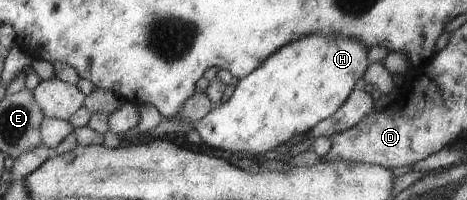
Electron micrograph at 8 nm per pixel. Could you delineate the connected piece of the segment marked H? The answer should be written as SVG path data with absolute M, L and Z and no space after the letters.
M312 34L303 38L298 38L296 41L283 45L279 50L276 50L272 55L269 55L254 71L248 73L243 78L240 78L235 86L235 89L228 98L222 104L214 106L202 119L195 121L195 129L198 131L200 138L200 145L203 145L206 150L214 153L220 153L220 151L230 151L230 153L241 153L242 155L263 155L269 149L274 149L280 143L286 143L290 141L296 134L304 134L308 129L314 127L316 123L330 117L333 111L336 111L342 102L348 97L348 94L353 90L354 82L363 77L364 70L368 63L366 63L366 53L368 48L361 43L354 41L353 39L346 39L335 35L321 36L318 34Z

